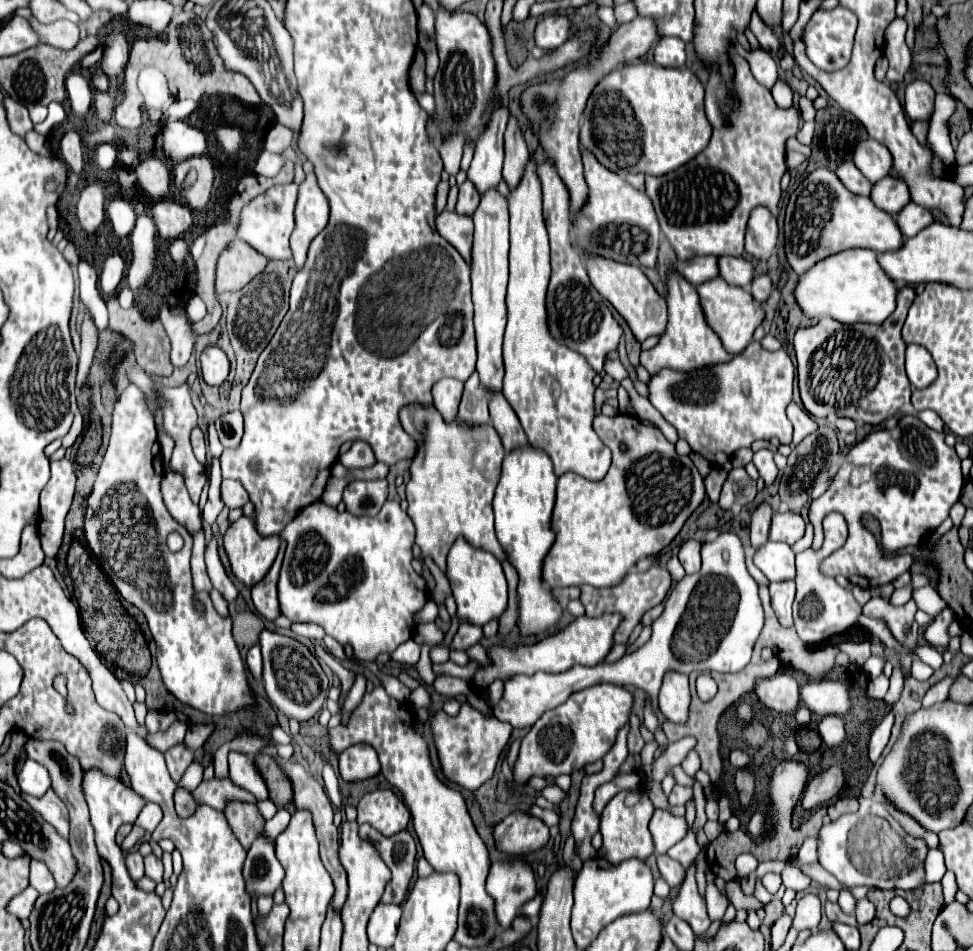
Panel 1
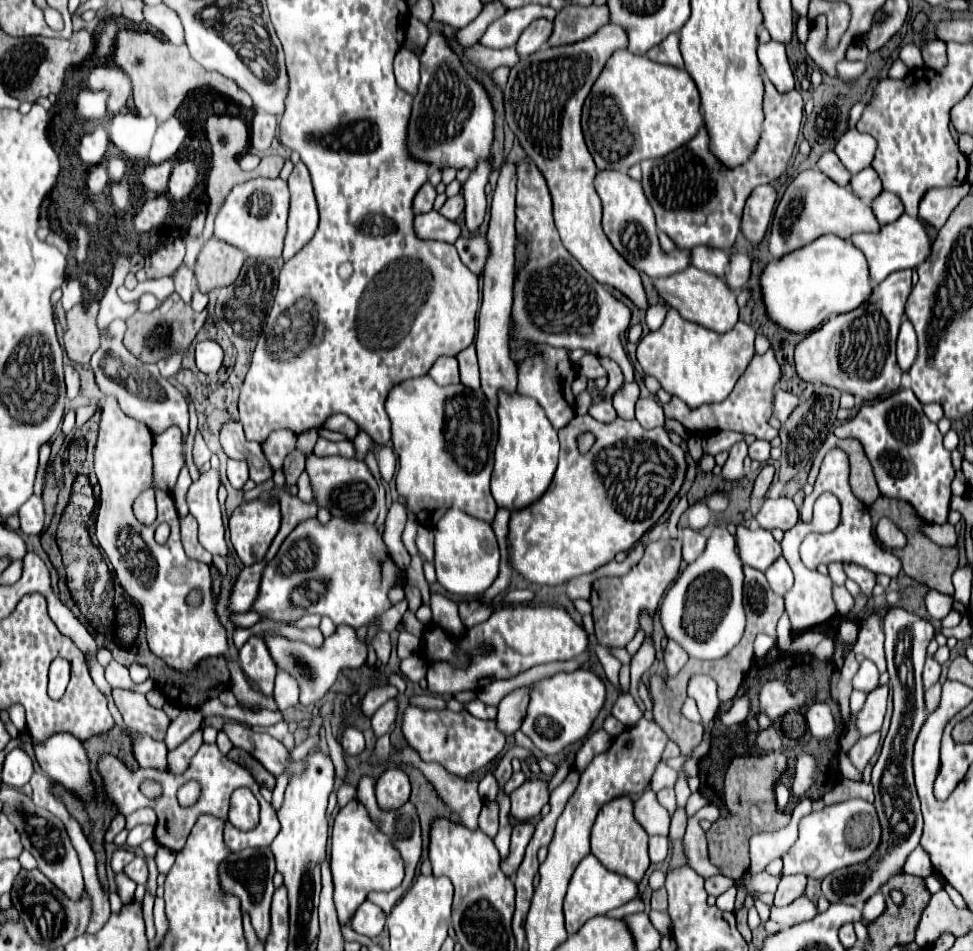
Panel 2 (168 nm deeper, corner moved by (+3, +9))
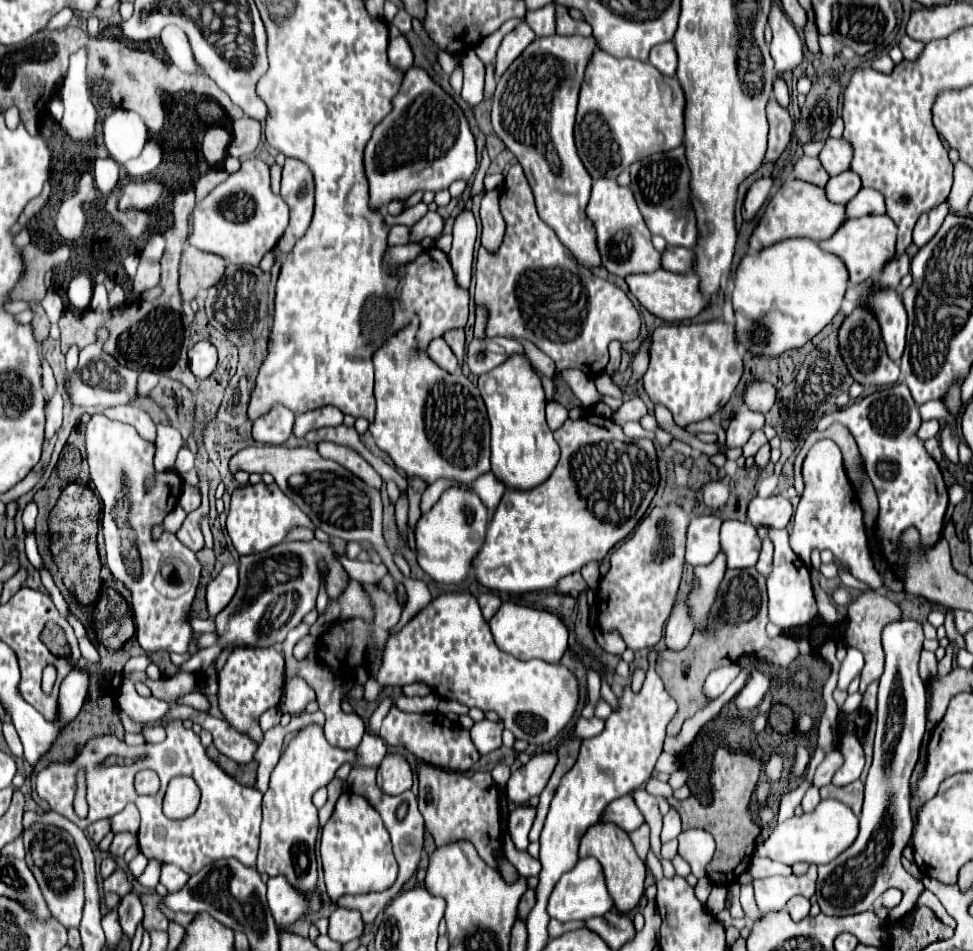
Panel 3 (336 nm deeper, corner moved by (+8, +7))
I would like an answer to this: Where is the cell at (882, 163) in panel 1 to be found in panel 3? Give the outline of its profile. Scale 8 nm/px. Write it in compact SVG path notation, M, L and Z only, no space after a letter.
M828 139L824 149L820 151L822 167L830 175L840 175L850 169L854 157L854 147L846 139Z

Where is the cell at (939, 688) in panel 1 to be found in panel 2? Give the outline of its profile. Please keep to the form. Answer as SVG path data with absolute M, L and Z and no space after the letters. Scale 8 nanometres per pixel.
M927 657L925 659L925 669L923 669L923 685L925 685L925 689L929 689L931 685L935 685L939 681L939 673L941 673L941 665L933 657Z

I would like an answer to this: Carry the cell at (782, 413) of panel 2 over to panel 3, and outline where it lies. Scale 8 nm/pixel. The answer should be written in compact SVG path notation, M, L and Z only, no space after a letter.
M754 381L748 385L744 401L752 411L760 411L760 413L768 413L774 403L778 399L778 391L770 385L770 383L762 383L762 381Z

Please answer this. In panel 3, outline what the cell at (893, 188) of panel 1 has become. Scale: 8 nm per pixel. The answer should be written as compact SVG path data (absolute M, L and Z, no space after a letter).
M844 171L836 177L832 177L826 185L826 193L830 201L836 203L848 203L852 197L856 197L856 193L862 189L862 181L858 177L858 173L854 171Z

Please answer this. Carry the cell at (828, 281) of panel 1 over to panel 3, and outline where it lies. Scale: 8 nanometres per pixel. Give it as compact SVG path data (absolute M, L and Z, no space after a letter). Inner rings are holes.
M786 239L760 251L758 257L746 255L740 263L740 269L736 271L732 291L738 345L744 351L750 349L754 353L764 355L780 355L788 349L802 347L816 333L820 333L824 325L828 325L834 319L834 315L840 311L840 303L844 301L846 289L848 289L848 269L844 261L838 255L820 249L820 245L812 239ZM758 329L764 331L764 337L758 337Z

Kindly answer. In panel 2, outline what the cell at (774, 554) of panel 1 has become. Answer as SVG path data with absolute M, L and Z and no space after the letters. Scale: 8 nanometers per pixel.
M743 525L735 531L735 543L739 549L739 557L745 565L765 571L781 555L779 543L773 539L771 531L767 529L747 529Z

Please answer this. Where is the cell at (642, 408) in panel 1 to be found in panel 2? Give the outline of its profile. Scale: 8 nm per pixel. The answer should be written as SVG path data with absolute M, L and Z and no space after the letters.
M523 159L517 165L517 239L527 245L527 261L515 275L513 289L513 311L511 311L511 341L533 341L545 343L551 347L579 347L597 357L611 357L623 369L626 382L634 381L634 368L621 345L621 333L629 329L631 309L617 301L601 283L597 283L579 263L577 259L563 247L559 233L553 223L551 213L551 195L547 183L535 163L531 159Z

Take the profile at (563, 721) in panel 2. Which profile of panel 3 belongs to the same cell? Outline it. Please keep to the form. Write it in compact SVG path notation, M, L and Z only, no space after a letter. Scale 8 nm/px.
M446 593L436 597L408 625L404 625L402 631L388 639L378 669L378 683L382 687L402 687L416 681L426 683L438 697L454 699L468 707L480 707L482 711L496 711L500 719L504 719L506 729L510 729L516 735L516 739L522 739L530 745L544 745L550 743L556 735L560 735L572 721L580 699L578 677L568 667L560 663L552 665L540 659L520 661L502 653L492 639L490 627L480 613L476 597L468 593Z

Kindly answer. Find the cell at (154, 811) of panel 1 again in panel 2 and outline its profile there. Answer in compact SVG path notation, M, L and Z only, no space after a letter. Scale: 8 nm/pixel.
M139 809L131 815L127 815L127 825L125 829L131 831L135 825L155 825L157 823L157 817L155 817L155 811L153 809Z

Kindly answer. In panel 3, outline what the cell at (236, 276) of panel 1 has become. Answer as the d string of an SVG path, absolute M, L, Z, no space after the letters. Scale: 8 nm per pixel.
M188 245L180 263L180 293L184 301L192 301L198 291L214 287L226 271L226 261L218 255Z

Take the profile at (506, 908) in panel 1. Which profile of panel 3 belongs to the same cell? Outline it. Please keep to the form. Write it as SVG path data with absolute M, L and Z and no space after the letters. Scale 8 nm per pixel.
M524 805L524 807L516 807L510 817L508 817L508 833L516 845L516 849L526 849L528 847L528 833L534 821L536 809Z

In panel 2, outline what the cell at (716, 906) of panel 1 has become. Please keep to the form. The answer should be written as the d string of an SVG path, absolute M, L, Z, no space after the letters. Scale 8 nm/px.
M713 875L705 879L705 889L709 895L719 897L723 891L727 891L729 887L733 887L733 879L725 877L725 875Z

